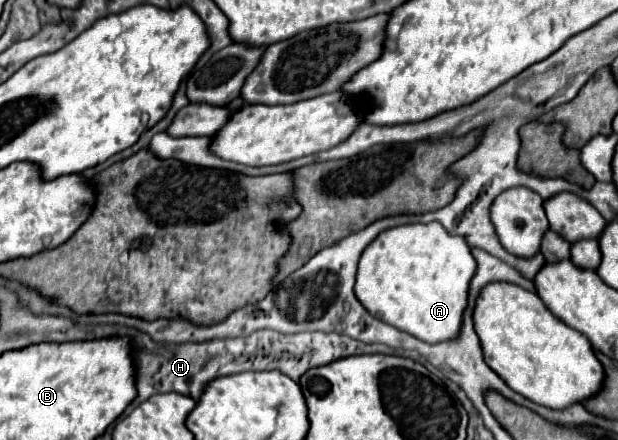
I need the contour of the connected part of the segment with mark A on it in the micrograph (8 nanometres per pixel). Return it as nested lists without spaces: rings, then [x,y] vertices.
[[[439,222],[405,224],[387,228],[365,248],[359,258],[355,296],[375,318],[437,344],[457,336],[473,274],[475,258],[463,236],[445,232]]]

